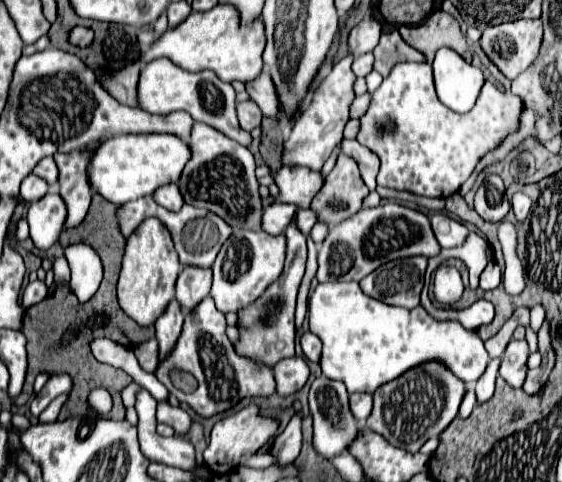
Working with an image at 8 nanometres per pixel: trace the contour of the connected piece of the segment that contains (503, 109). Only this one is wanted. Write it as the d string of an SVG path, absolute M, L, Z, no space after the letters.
M400 63L396 65L390 75L382 81L382 85L372 93L372 103L368 113L360 119L362 129L358 133L358 141L372 149L380 157L380 173L378 185L390 189L404 189L424 197L450 197L454 195L460 185L472 175L476 165L484 155L498 149L504 139L518 131L520 127L520 113L524 103L518 95L496 87L492 81L484 83L484 93L480 95L476 107L470 113L454 113L444 107L434 91L432 83L432 65L428 63Z

